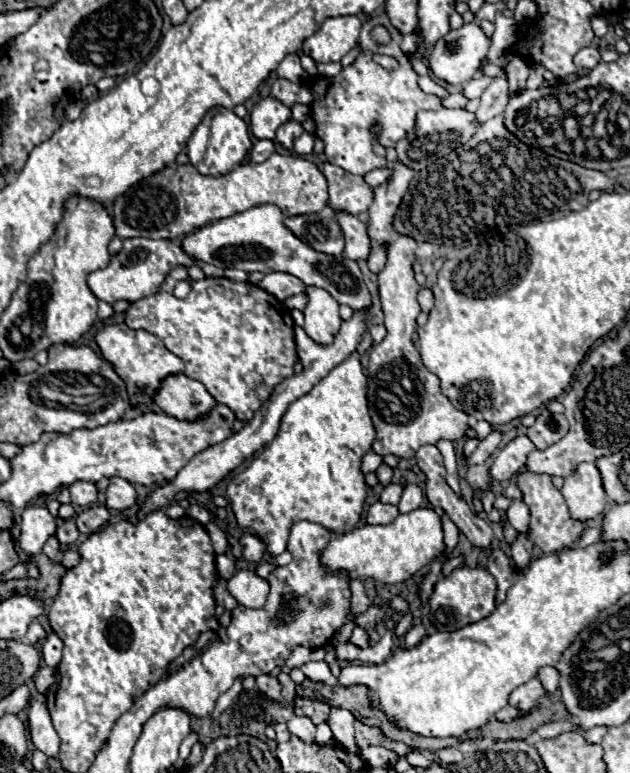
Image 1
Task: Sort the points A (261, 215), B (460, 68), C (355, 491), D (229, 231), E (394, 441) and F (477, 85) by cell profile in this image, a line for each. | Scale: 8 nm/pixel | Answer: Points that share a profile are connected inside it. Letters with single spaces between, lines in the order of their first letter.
A D
B
C
E
F

